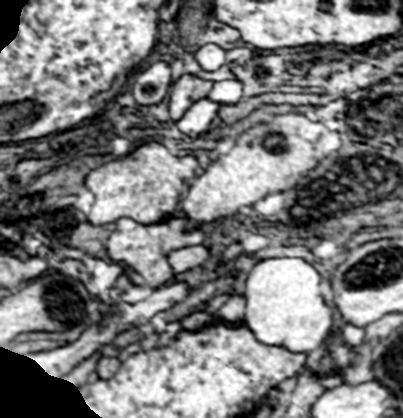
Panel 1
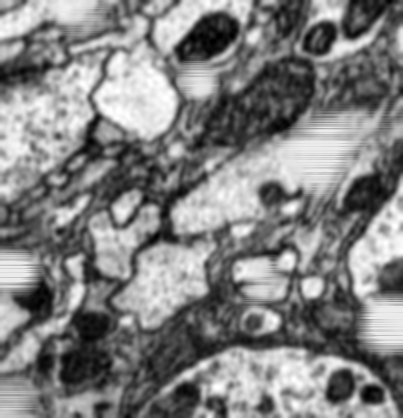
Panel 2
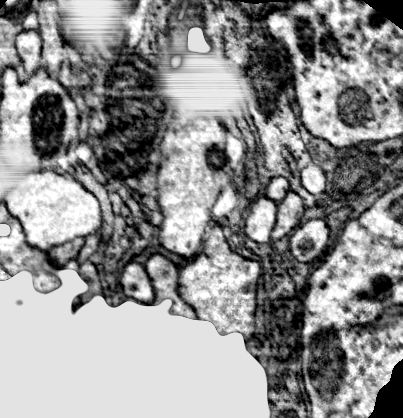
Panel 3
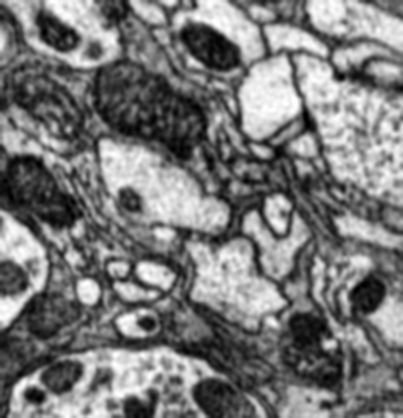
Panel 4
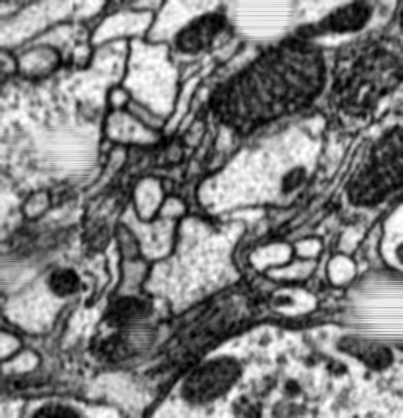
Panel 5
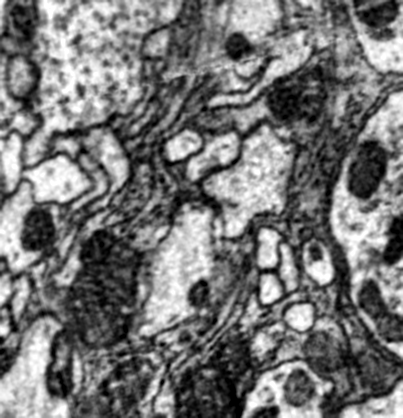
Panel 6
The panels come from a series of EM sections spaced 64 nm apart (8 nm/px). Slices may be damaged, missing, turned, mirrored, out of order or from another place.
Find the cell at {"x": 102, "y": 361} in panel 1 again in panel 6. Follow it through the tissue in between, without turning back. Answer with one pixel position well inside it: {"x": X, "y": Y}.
{"x": 157, "y": 45}

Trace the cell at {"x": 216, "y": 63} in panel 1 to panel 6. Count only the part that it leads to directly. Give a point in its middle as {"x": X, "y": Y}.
{"x": 301, "y": 317}

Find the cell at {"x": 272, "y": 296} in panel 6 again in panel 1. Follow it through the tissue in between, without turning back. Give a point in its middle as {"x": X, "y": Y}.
{"x": 227, "y": 90}

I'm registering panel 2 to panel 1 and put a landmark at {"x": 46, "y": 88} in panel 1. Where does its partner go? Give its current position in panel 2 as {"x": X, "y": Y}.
{"x": 200, "y": 410}

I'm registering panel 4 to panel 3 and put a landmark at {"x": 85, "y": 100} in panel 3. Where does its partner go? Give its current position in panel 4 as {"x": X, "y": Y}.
{"x": 160, "y": 59}

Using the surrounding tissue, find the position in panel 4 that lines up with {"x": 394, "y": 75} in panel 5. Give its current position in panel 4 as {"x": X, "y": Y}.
{"x": 27, "y": 101}

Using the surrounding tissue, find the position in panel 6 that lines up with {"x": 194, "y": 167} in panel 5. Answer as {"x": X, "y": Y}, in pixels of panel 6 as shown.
{"x": 160, "y": 200}

